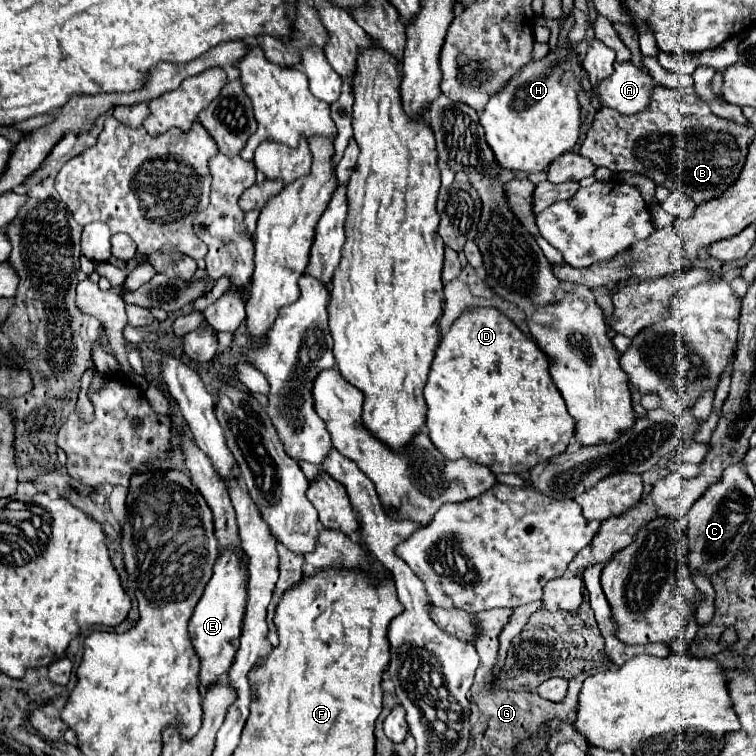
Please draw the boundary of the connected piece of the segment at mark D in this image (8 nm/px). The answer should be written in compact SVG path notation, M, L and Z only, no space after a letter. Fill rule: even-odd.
M468 307L450 327L448 333L442 335L440 347L436 351L430 375L428 375L428 383L424 387L424 399L428 405L428 413L426 413L426 427L428 427L428 435L432 439L432 443L438 447L438 451L442 455L446 455L448 459L470 459L474 463L482 463L488 465L494 473L520 473L526 469L532 469L534 465L538 465L540 461L552 459L556 455L560 455L566 447L570 437L574 435L574 419L570 417L570 413L566 411L566 403L562 401L562 395L558 393L558 387L554 385L550 371L548 371L548 357L544 355L544 351L538 347L538 343L534 339L528 339L516 325L512 319L508 319L502 311L498 311L496 307Z

